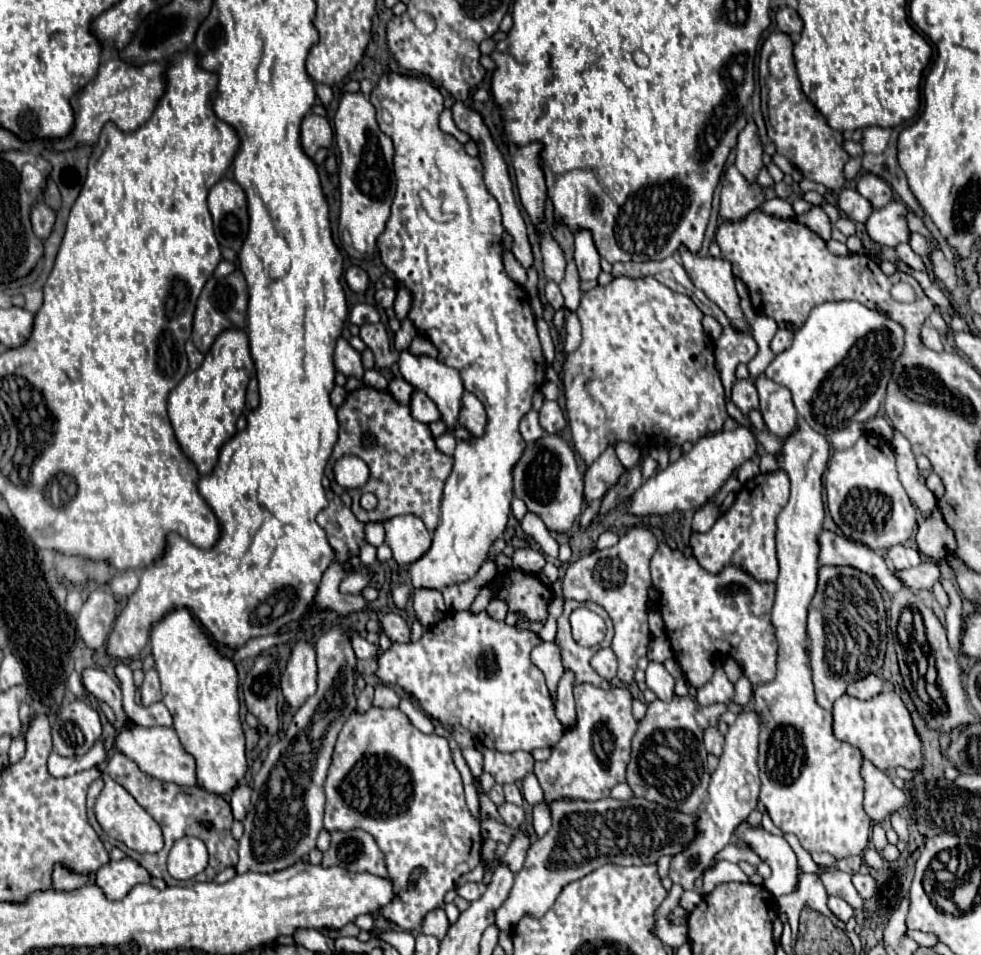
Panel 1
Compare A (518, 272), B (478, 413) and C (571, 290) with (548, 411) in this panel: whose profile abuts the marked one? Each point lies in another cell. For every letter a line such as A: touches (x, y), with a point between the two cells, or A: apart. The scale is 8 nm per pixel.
A: apart
B: apart
C: apart

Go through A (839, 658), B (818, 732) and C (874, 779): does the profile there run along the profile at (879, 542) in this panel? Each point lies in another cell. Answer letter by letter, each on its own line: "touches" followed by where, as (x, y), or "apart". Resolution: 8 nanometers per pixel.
A: apart
B: touches (822, 483)
C: apart

